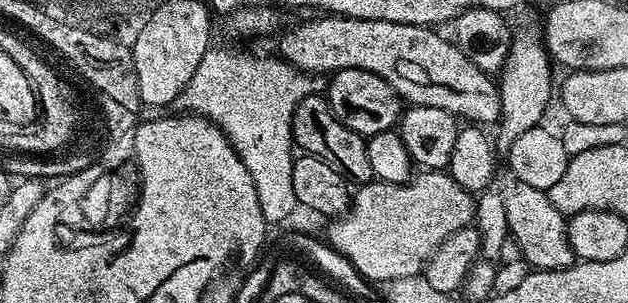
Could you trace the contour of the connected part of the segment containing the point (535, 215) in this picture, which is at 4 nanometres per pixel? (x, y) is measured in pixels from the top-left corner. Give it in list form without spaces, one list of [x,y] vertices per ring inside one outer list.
[[[511,174],[501,180],[503,203],[507,212],[507,226],[512,243],[521,247],[521,256],[533,270],[563,270],[575,262],[571,245],[569,245],[569,229],[566,217],[549,201],[546,189],[527,186],[527,182],[519,182]]]

